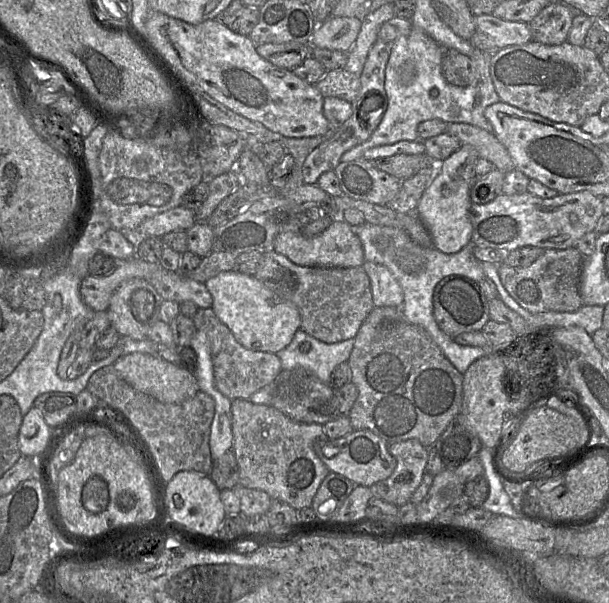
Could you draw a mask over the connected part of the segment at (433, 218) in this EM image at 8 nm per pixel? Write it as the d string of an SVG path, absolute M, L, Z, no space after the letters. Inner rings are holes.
M462 145L448 158L438 162L435 165L435 177L417 205L416 214L428 230L433 247L445 254L455 254L471 242L470 191L475 182L475 165L479 158L474 147Z

